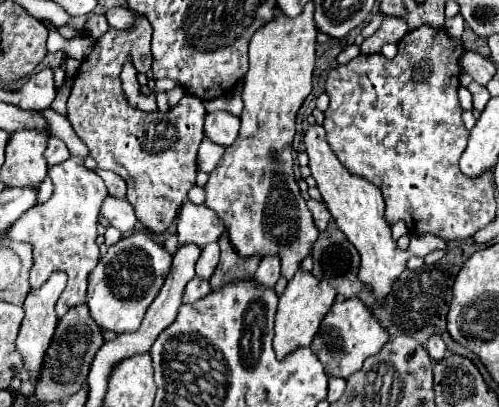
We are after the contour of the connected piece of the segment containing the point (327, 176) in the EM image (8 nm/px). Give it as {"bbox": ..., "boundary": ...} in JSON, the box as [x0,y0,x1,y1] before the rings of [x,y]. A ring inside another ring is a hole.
{"bbox":[304,125,446,303],"boundary":[[[312,125],[306,131],[304,145],[306,145],[308,159],[310,159],[312,177],[316,179],[316,189],[320,191],[324,205],[328,207],[340,231],[360,253],[358,279],[372,289],[372,295],[376,297],[378,303],[384,303],[386,297],[390,295],[394,281],[406,269],[406,261],[412,255],[428,255],[434,249],[446,249],[446,241],[436,235],[415,233],[410,236],[408,252],[411,255],[406,255],[402,249],[396,247],[396,241],[390,235],[390,225],[384,221],[384,199],[382,199],[380,189],[372,185],[370,181],[356,177],[344,169],[344,165],[338,161],[338,157],[330,149],[326,141],[326,131],[322,125]]]}

